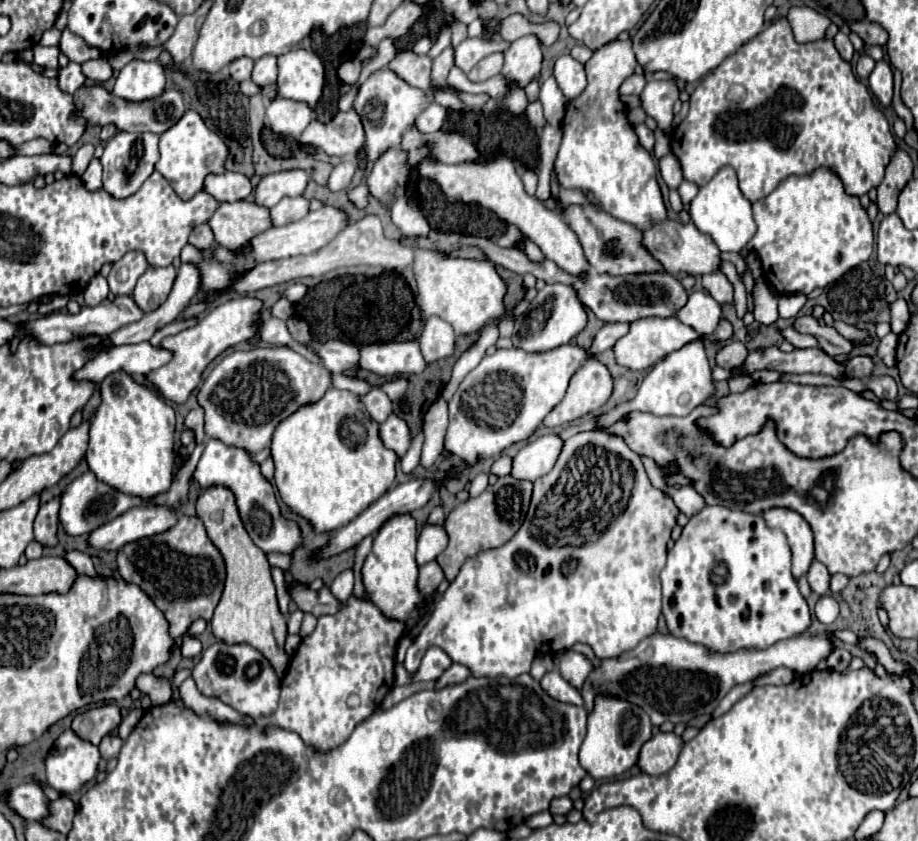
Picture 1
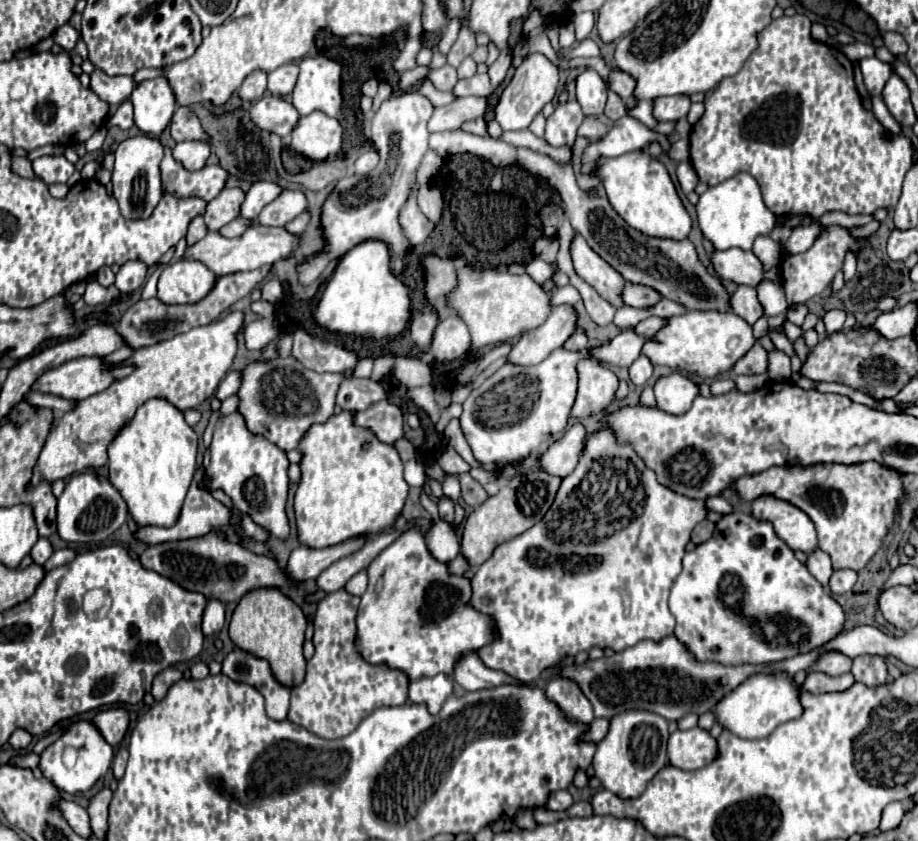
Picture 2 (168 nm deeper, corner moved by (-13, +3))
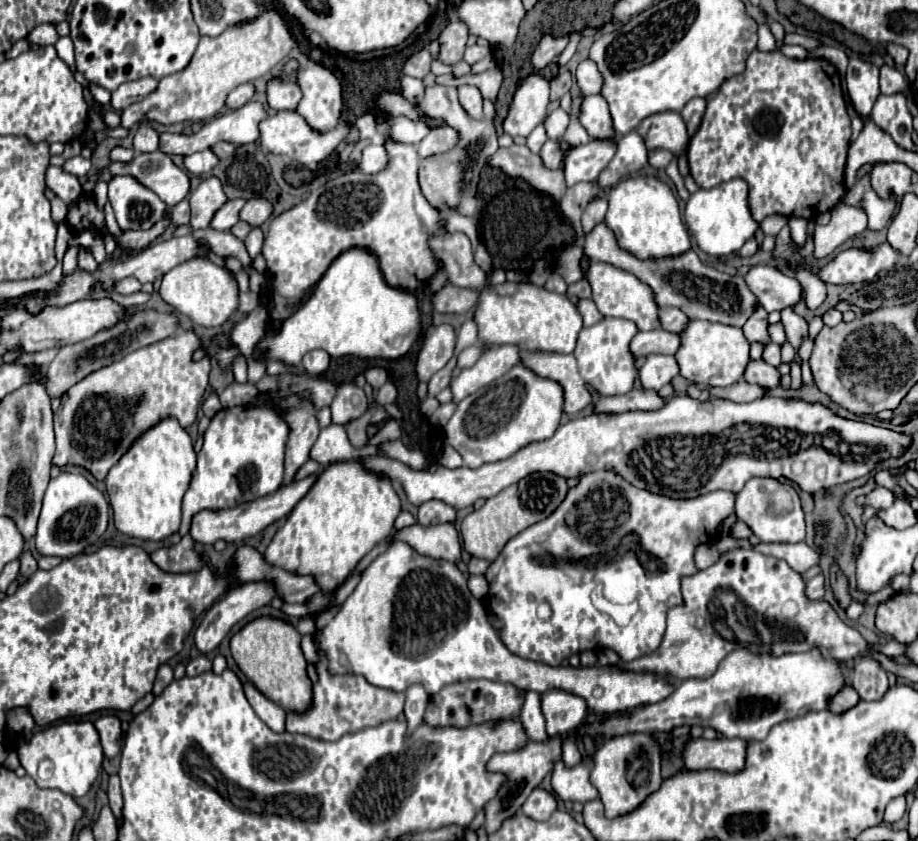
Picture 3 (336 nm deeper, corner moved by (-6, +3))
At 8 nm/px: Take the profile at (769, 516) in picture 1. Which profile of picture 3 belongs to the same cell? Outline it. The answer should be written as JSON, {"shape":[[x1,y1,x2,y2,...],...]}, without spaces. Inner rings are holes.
{"shape":[[753,477,743,491,735,495,735,515,765,543,799,543,805,539,805,519,799,495,791,485,783,485,777,479]]}

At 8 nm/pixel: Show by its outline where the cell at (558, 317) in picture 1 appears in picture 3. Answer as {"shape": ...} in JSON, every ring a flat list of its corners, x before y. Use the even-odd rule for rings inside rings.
{"shape":[[517,345,491,347,477,359,477,363,473,367,463,369,461,375,451,381,453,403,459,403,469,393,475,393,477,389,499,379,517,363,519,363,519,347]]}

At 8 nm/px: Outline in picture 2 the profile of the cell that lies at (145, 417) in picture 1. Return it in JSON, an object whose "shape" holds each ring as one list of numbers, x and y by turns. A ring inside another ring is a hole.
{"shape":[[148,399,108,445,110,483,122,493,138,525,170,527,180,515,196,471,196,433,170,401]]}

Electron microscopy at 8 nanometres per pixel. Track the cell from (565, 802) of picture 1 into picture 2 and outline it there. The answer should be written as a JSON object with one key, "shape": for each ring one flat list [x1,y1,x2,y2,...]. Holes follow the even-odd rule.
{"shape":[[556,791,552,793,550,801,546,803,546,809,552,809,552,811,566,811,570,805,574,803,572,795,568,791]]}

